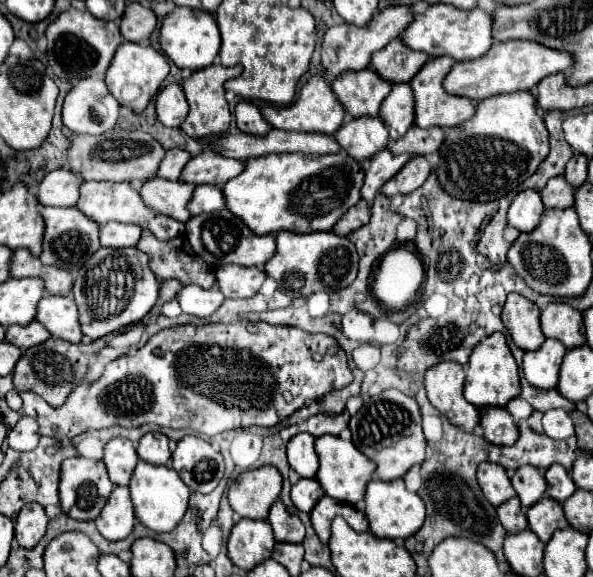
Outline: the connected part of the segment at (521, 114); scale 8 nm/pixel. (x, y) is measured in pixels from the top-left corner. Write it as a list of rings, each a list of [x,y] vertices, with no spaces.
[[[513,92],[481,100],[475,108],[475,114],[465,124],[445,130],[445,142],[441,144],[439,154],[441,162],[435,166],[435,174],[441,188],[449,192],[449,196],[473,202],[489,202],[503,198],[511,190],[517,190],[549,154],[549,134],[543,118],[539,118],[537,114],[535,96],[531,96],[529,92]]]

